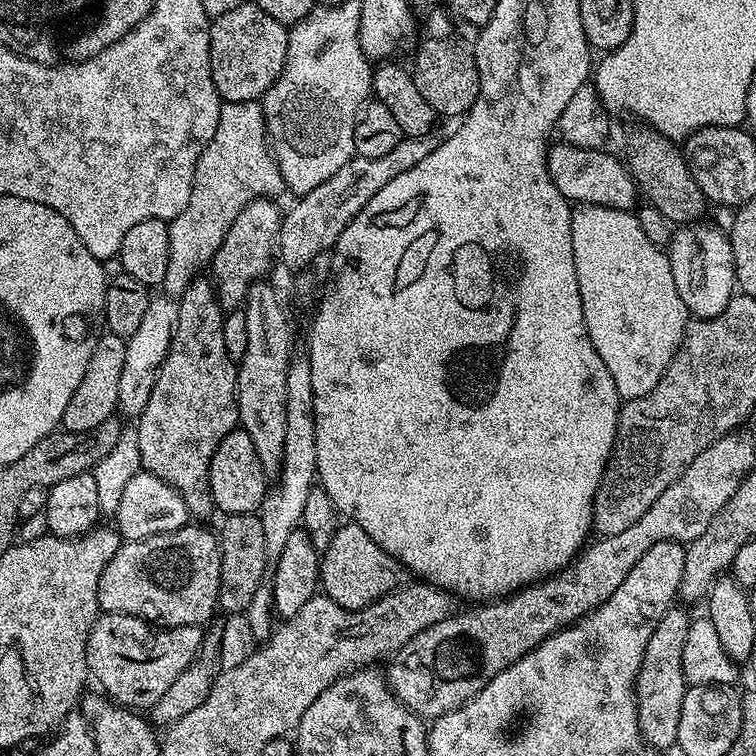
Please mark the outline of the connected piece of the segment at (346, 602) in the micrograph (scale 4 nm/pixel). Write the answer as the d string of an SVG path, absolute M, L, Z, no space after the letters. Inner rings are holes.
M351 522L341 523L334 538L330 538L330 546L320 557L320 583L323 595L329 596L338 606L356 612L359 608L370 606L383 596L401 587L406 580L406 569L400 561L396 560L366 530Z

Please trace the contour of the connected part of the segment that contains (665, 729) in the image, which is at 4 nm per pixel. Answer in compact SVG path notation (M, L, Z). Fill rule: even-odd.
M679 606L668 609L668 613L654 626L654 634L650 634L650 643L658 650L658 684L636 684L636 705L638 706L638 722L644 741L657 750L669 748L678 738L678 722L682 719L684 693L689 684L684 681L682 670L682 650L686 647L686 636L690 616Z

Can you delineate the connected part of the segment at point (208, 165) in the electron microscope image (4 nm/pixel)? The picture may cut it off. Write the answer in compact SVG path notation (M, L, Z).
M224 102L220 106L218 130L214 130L214 138L202 150L202 158L198 158L198 166L194 170L194 182L190 190L190 202L182 214L178 214L168 224L170 234L170 262L166 265L166 278L162 285L163 291L173 298L179 296L190 286L192 280L197 279L200 267L211 265L212 256L222 246L222 238L226 238L226 230L234 226L234 218L242 214L242 210L250 202L265 198L280 198L285 195L284 179L272 156L272 149L268 143L268 127L264 121L263 103Z

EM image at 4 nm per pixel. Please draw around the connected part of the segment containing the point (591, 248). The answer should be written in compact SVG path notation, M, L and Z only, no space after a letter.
M596 205L575 209L572 214L572 241L578 294L582 294L582 314L590 342L594 342L598 358L606 362L606 370L610 370L610 378L614 378L621 401L642 398L658 386L690 323L689 312L674 284L671 262L668 258L652 260L654 245L632 212L619 212Z

